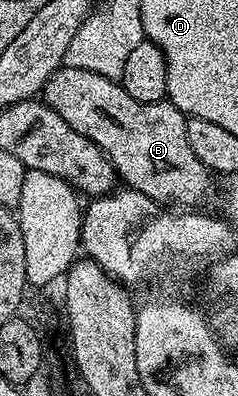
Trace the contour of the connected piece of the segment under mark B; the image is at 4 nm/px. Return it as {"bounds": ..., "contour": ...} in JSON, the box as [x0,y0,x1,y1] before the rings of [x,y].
{"bounds":[42,66,213,207],"contour":[[[63,66],[44,84],[42,100],[49,105],[78,135],[89,137],[110,159],[116,168],[119,180],[125,186],[150,199],[154,199],[162,207],[196,207],[208,193],[213,178],[208,168],[194,155],[186,140],[186,123],[188,118],[172,102],[165,99],[158,103],[138,103],[131,95],[126,95],[124,86],[119,80],[104,78],[94,71],[74,69]]]}

